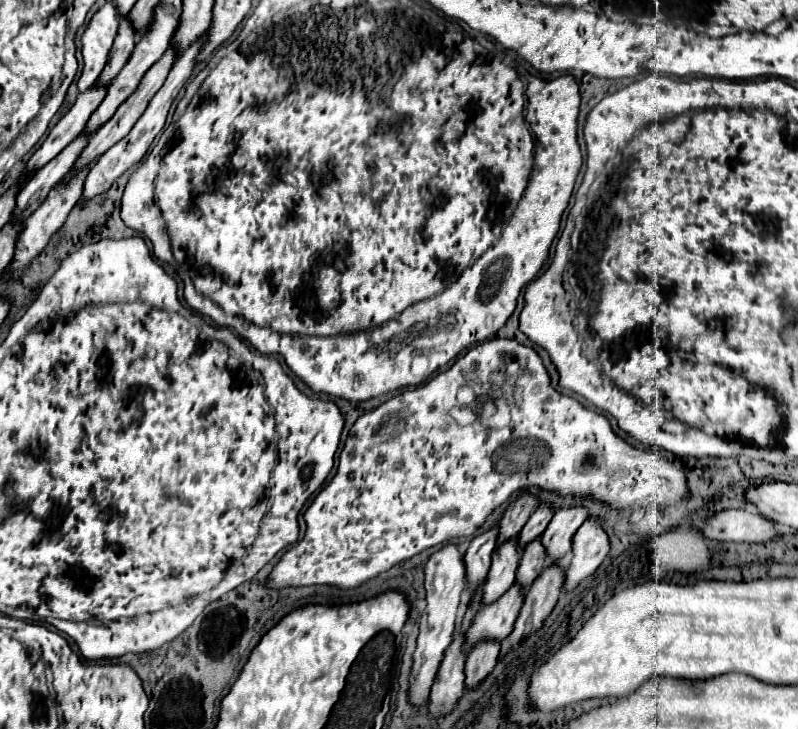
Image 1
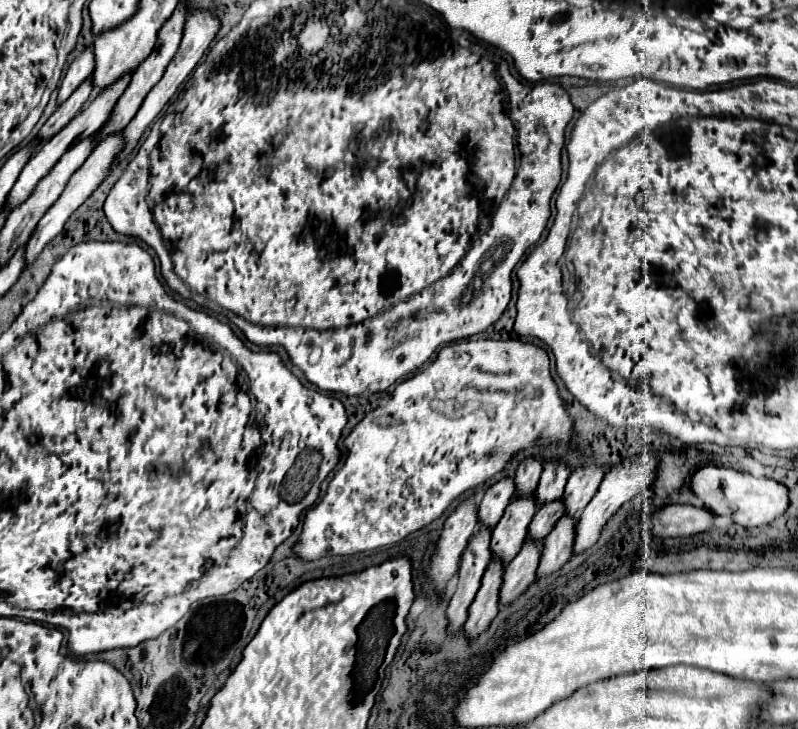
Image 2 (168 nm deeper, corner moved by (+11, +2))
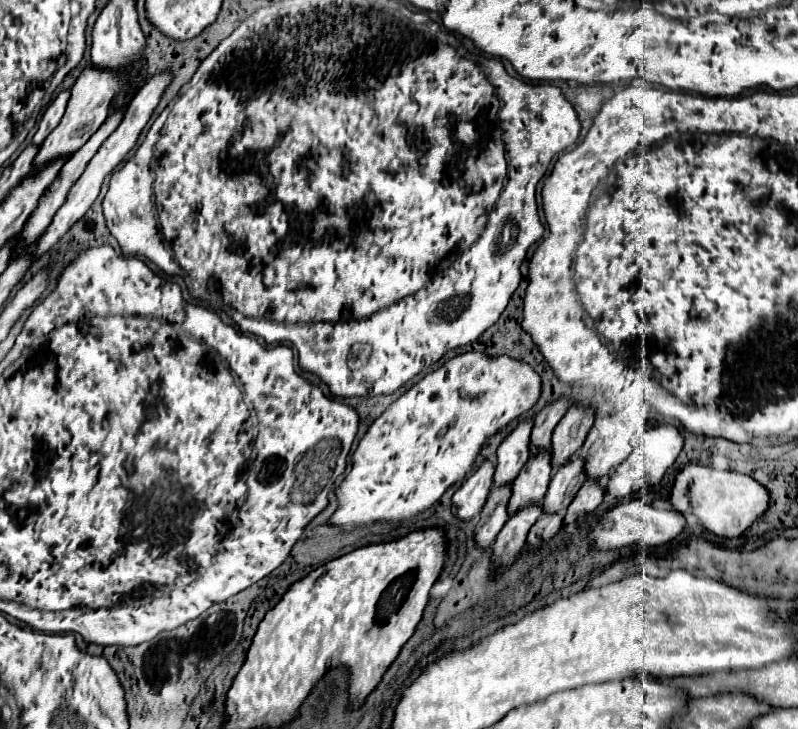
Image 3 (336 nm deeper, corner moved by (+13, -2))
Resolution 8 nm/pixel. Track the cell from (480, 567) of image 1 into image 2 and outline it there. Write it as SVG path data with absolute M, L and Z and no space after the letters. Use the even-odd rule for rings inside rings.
M502 479L500 483L492 485L484 499L480 501L478 507L478 523L480 525L488 525L488 529L494 529L494 525L500 521L500 517L504 515L504 509L508 507L514 489L512 489L512 479Z

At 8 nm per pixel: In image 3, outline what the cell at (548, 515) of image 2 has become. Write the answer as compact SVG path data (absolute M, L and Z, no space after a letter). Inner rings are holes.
M574 455L570 461L560 465L550 481L550 487L544 497L544 511L546 513L566 513L568 505L572 503L574 495L586 481L584 461L580 455Z

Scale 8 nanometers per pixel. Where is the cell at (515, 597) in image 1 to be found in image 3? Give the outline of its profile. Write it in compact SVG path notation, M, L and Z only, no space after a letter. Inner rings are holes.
M546 513L546 515L542 515L536 521L536 525L530 529L528 543L538 547L544 539L550 539L562 527L562 519L564 519L564 515L560 515L560 513Z

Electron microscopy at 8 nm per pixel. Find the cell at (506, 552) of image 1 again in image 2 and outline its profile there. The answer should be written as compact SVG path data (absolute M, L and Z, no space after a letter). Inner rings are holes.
M534 495L524 499L512 499L506 507L500 523L492 531L492 553L496 557L504 557L504 565L520 553L520 545L524 545L528 525L536 513Z

